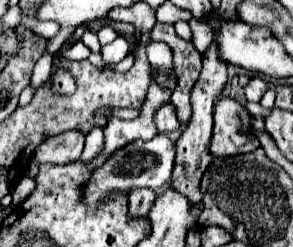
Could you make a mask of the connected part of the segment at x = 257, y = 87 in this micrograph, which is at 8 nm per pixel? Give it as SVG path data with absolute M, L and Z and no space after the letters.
M251 77L251 81L245 85L247 101L259 101L265 91L267 91L267 87L265 87L265 81L261 77Z

